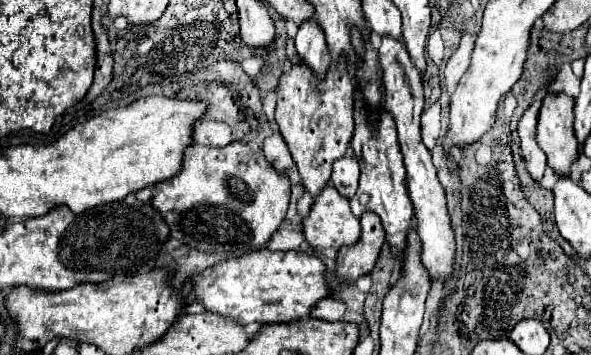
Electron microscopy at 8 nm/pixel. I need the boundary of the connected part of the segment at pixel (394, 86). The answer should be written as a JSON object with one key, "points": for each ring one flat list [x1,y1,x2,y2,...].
{"points":[[381,36,379,44,379,62,383,70,383,88,385,88,385,108,393,114,397,122,397,138,407,170,407,188,409,198,415,208,417,218,417,230,419,238,423,242,421,258,425,268,429,270,431,278,441,278,443,282,453,276,453,258,455,258,455,238,451,230,451,220,445,206,445,192,437,180,435,166,431,162,431,152,421,142,419,132,419,116,423,110,423,80,421,72,417,70,415,62,407,54,407,48,403,40,395,40,389,36]]}

